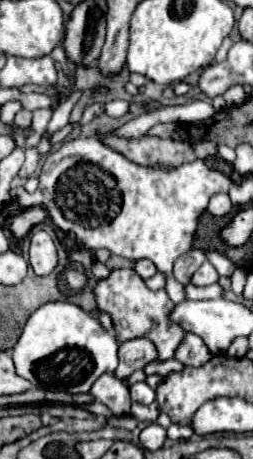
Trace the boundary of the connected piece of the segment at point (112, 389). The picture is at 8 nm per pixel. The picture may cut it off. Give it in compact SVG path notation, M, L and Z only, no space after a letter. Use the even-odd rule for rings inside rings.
M105 373L103 377L99 377L89 393L95 397L95 401L107 405L113 415L129 415L129 387L125 381L119 381L119 377L115 377L113 373Z

